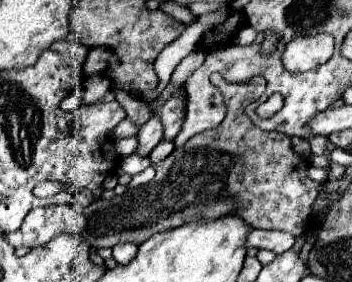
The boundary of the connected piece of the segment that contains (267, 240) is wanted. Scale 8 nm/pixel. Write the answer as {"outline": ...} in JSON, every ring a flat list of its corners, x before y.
{"outline":[[254,229,248,235,248,247,256,247,256,249,268,249,278,253,288,251,294,245,296,237,292,233,286,231,264,231,264,229]]}

